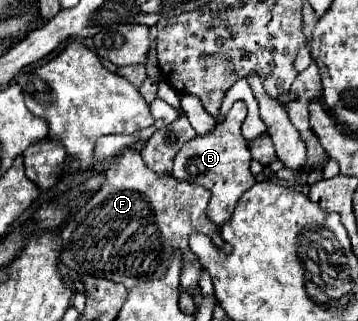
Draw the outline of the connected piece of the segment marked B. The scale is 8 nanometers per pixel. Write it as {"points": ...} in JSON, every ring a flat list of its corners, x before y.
{"points":[[235,101,235,105,225,115,223,121,219,121,209,133,195,135,191,141,187,141,187,145,179,149,173,161,173,171,171,171,173,177,187,183,203,185,211,191,207,215,215,225,223,225,231,217,231,211,235,209,239,197,255,183,255,177,249,171,251,153,247,149,245,137,241,135,241,125,245,121,245,115,247,115,247,107,243,105,243,101]]}

